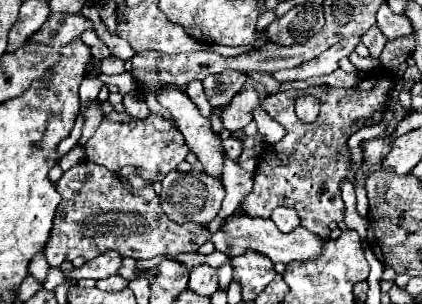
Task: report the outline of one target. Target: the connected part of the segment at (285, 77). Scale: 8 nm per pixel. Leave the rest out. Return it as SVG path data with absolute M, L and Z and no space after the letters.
M346 37L342 39L338 45L332 45L326 53L320 53L318 57L314 57L312 61L306 61L294 69L284 69L273 72L274 79L286 83L286 81L300 81L300 79L308 79L308 77L320 77L320 75L328 75L332 71L338 69L338 61L342 57L348 57L354 47L360 43L362 37Z

